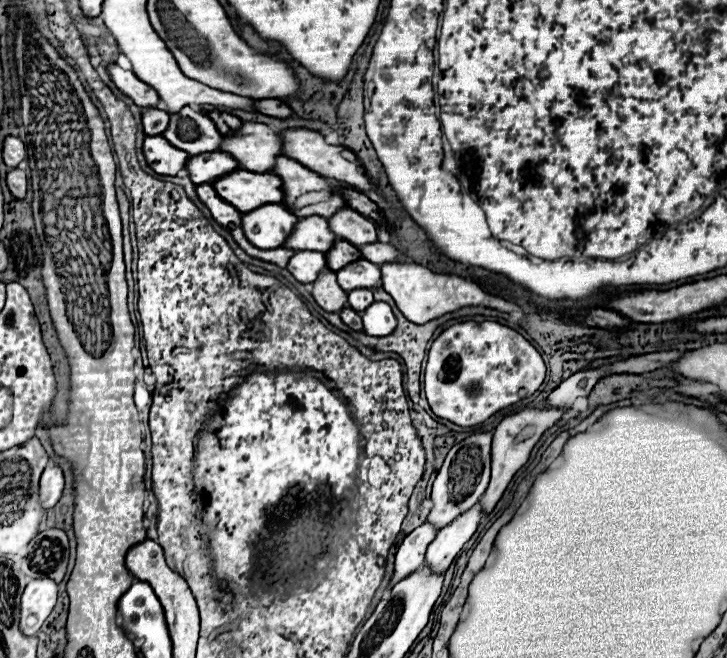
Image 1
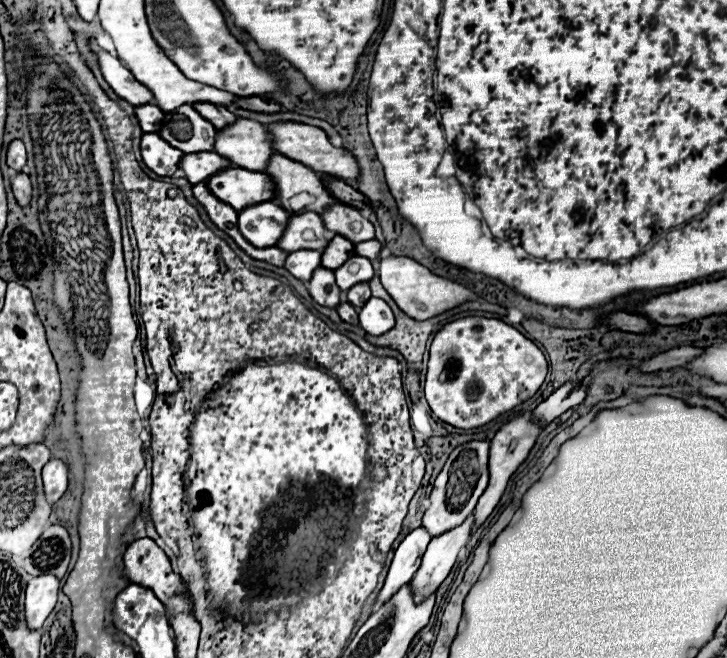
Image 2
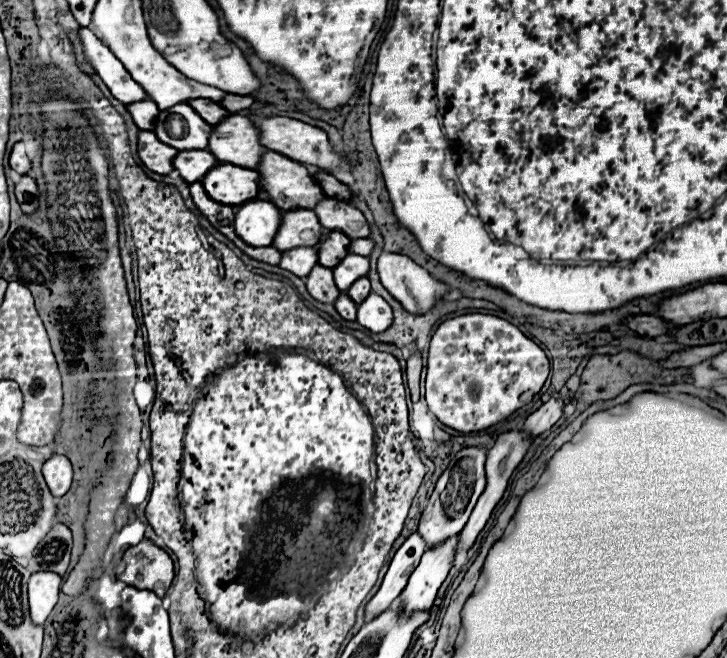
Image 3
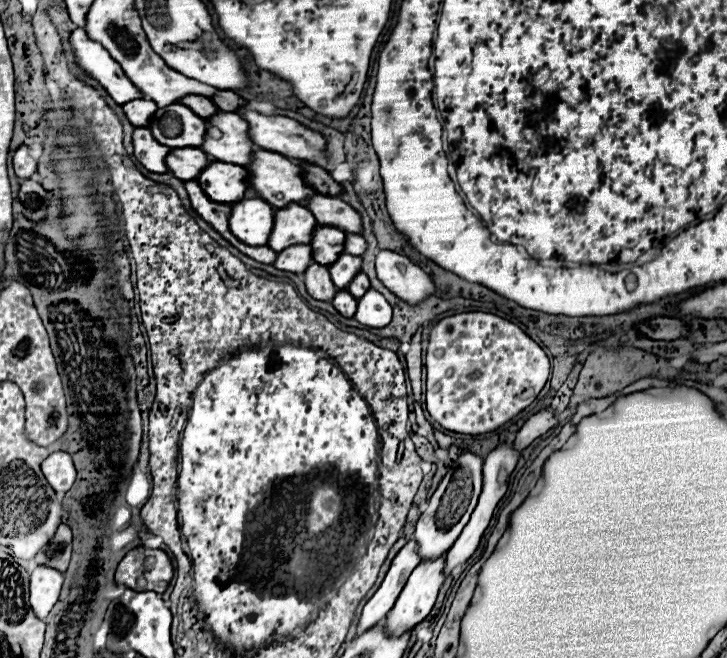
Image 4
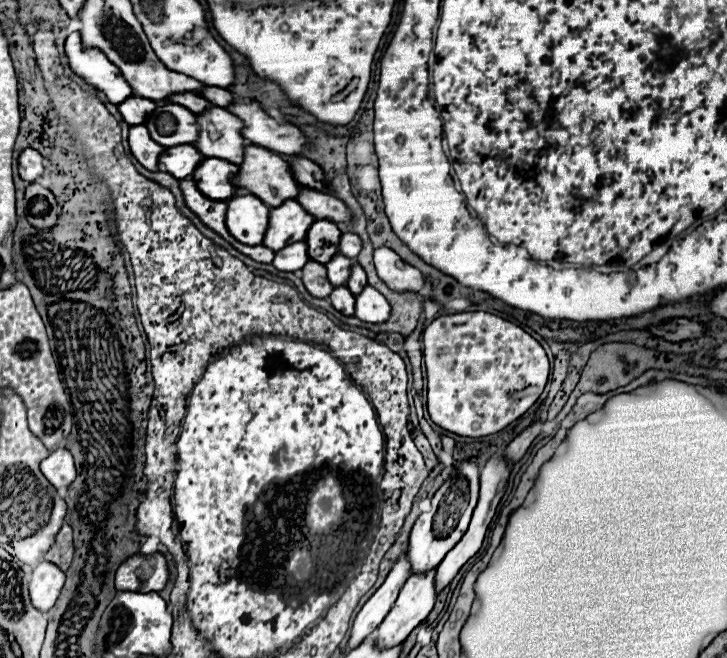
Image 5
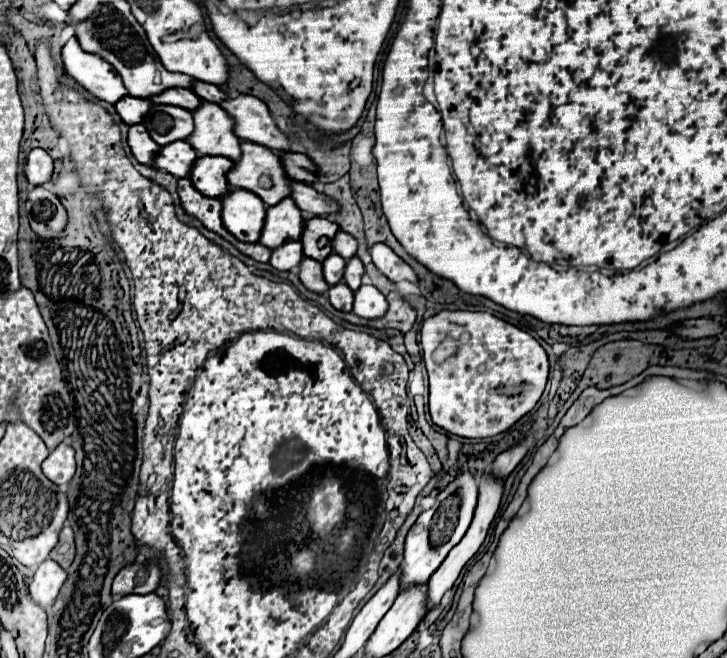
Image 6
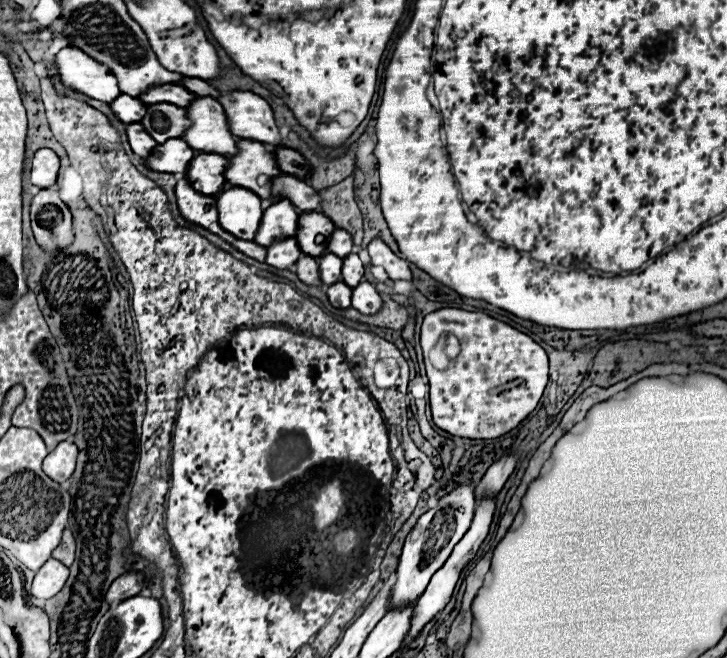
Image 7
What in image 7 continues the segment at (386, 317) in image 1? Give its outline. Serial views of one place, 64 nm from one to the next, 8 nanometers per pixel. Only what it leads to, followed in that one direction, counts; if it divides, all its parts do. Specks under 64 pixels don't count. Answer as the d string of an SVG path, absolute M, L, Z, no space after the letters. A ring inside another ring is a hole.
M362 280L358 286L352 288L352 308L356 308L358 312L364 312L364 314L378 312L380 302L382 302L382 298L370 282Z

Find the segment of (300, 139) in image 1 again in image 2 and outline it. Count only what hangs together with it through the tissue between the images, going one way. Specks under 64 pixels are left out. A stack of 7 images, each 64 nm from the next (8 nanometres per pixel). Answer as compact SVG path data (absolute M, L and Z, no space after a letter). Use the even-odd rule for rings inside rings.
M272 122L272 124L266 124L266 128L268 128L268 134L272 136L272 148L282 156L302 162L304 166L310 166L316 172L330 174L334 178L358 178L358 164L354 156L348 150L344 152L344 148L334 148L328 142L328 136L324 130L316 126L300 124L300 122Z

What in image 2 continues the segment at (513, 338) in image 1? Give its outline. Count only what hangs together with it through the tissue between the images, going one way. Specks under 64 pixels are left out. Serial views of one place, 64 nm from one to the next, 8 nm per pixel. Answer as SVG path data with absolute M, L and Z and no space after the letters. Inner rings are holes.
M468 316L454 320L446 324L432 340L430 344L430 358L428 358L426 372L426 400L432 408L432 412L446 424L452 424L462 430L484 426L492 420L496 420L500 414L512 410L514 406L522 404L524 396L526 400L532 398L542 382L546 380L548 362L542 354L542 350L522 336L516 328L504 324L496 318L482 318L482 316Z

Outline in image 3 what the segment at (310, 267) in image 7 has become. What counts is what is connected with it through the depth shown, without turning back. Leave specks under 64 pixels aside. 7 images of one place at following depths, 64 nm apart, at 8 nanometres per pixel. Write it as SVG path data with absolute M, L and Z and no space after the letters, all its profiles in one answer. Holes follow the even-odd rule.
M314 266L306 278L306 288L310 296L318 302L336 302L340 290L334 284L332 270L324 266Z

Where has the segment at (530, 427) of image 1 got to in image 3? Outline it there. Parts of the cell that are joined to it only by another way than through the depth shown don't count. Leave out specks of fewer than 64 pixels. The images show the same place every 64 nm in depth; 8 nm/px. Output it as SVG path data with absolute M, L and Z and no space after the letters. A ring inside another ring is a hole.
M510 430L510 432L506 432L506 434L500 434L498 440L496 440L496 444L488 450L488 458L486 458L486 488L484 488L482 496L478 498L478 504L476 504L476 508L472 510L472 516L470 516L468 524L464 526L464 530L462 530L460 536L458 536L456 552L468 552L468 550L474 546L478 534L482 532L482 528L486 526L486 522L490 520L492 510L494 510L496 504L502 500L502 496L504 496L504 492L506 492L506 486L508 486L508 478L512 476L512 472L516 470L516 466L520 464L520 460L524 458L524 454L526 454L526 450L528 450L530 444L532 444L532 440L526 438L520 430Z

